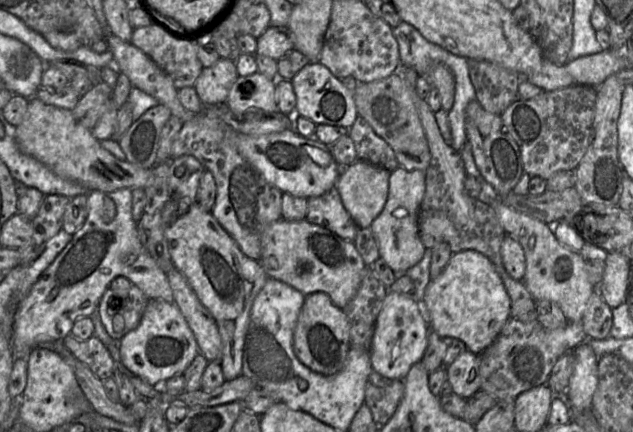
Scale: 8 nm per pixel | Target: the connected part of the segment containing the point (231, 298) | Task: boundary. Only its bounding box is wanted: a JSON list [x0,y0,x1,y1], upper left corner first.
[162,201,269,381]

